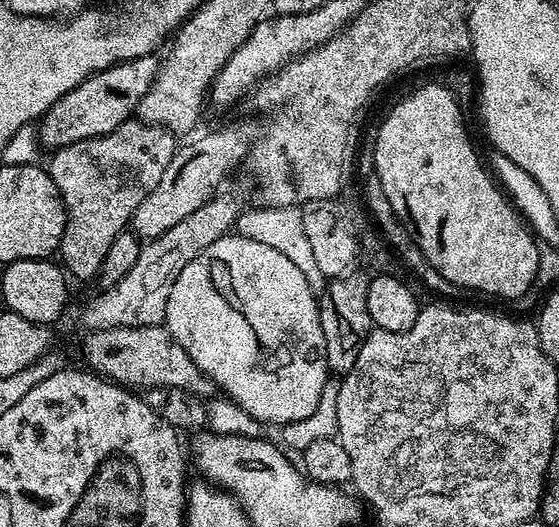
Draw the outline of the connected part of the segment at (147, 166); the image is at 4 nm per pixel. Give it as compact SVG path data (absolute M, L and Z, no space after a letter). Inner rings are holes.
M130 118L110 134L86 138L82 142L74 142L51 153L52 161L46 164L46 171L51 176L54 186L58 186L68 215L58 260L73 281L95 281L99 277L106 250L110 250L110 242L114 242L116 235L131 225L134 210L138 210L138 202L142 202L142 198L146 198L146 194L150 194L150 190L158 186L158 181L166 171L166 166L170 166L170 158L174 158L177 147L177 137L167 128L157 124L145 124L139 118Z

